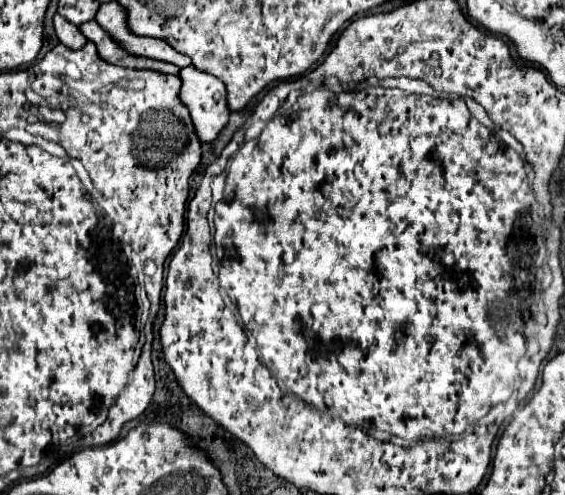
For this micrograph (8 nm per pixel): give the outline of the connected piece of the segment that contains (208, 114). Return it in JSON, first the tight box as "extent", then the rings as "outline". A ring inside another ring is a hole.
{"extent":[179,65,229,143],"outline":[[[191,65],[179,71],[179,99],[189,109],[195,133],[201,143],[213,141],[227,125],[229,107],[225,101],[225,85],[209,73],[197,73]]]}

